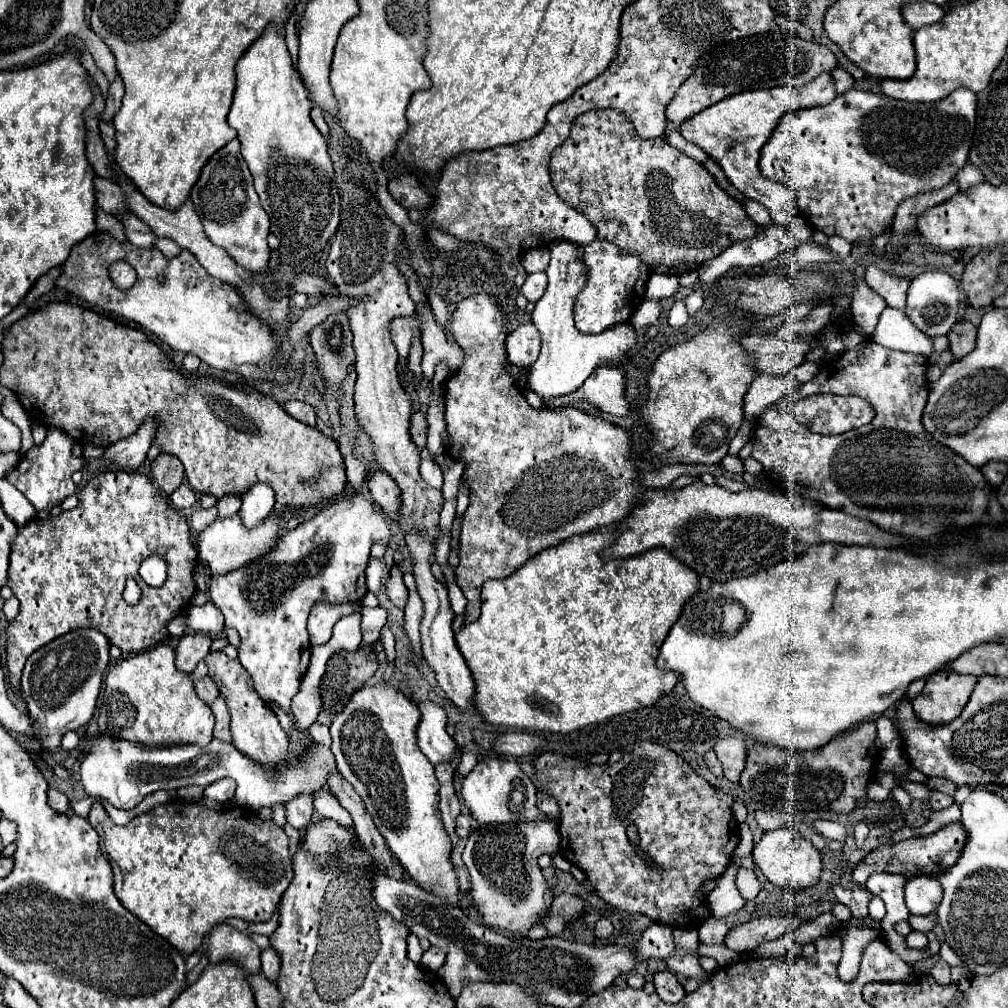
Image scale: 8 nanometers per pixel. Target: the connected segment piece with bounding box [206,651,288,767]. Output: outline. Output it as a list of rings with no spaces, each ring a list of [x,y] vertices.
[[[210,651],[206,657],[206,665],[208,665],[208,677],[218,685],[222,697],[226,699],[226,705],[230,711],[230,733],[232,733],[234,745],[242,753],[246,753],[252,761],[258,761],[260,765],[276,767],[278,763],[284,763],[288,757],[288,735],[280,727],[268,703],[262,701],[254,691],[250,673],[240,665],[238,659],[228,659],[224,651]]]

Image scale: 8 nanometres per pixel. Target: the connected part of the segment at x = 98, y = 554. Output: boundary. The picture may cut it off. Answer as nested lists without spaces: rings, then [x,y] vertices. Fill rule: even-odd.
[[[126,471],[100,473],[98,477],[94,477],[92,481],[86,483],[86,487],[84,487],[82,493],[80,493],[80,503],[78,503],[76,509],[72,509],[72,511],[62,511],[58,517],[48,517],[48,519],[38,519],[38,517],[36,517],[36,519],[32,519],[32,521],[28,521],[26,525],[18,527],[18,539],[12,543],[10,575],[8,575],[8,587],[14,591],[14,595],[16,595],[18,601],[20,601],[20,613],[18,613],[18,617],[16,617],[14,621],[10,621],[8,627],[6,627],[6,637],[8,637],[8,641],[6,641],[6,667],[8,667],[10,689],[12,689],[14,693],[20,693],[20,677],[22,677],[24,663],[26,663],[26,659],[28,659],[36,649],[44,647],[44,645],[50,643],[52,639],[56,639],[56,637],[60,637],[60,635],[72,631],[72,629],[94,627],[94,629],[102,631],[102,633],[108,637],[110,645],[116,645],[116,647],[122,649],[124,653],[138,653],[138,651],[144,651],[144,649],[150,649],[150,647],[158,645],[162,639],[168,637],[168,633],[166,633],[166,623],[168,623],[170,619],[174,619],[180,611],[188,609],[190,603],[192,603],[192,597],[194,597],[194,593],[196,593],[196,587],[194,587],[194,581],[192,581],[192,573],[194,573],[194,567],[196,567],[196,557],[198,557],[198,553],[196,553],[196,547],[194,547],[194,543],[192,543],[190,527],[188,527],[188,523],[186,523],[186,517],[184,517],[178,509],[170,507],[168,501],[166,501],[166,497],[152,485],[152,481],[150,481],[146,475],[140,475],[140,473],[126,473]],[[150,555],[158,555],[158,557],[162,557],[162,559],[168,563],[168,577],[166,577],[166,581],[164,581],[162,587],[148,587],[148,585],[142,581],[142,577],[138,575],[140,563],[142,563],[146,557],[150,557]],[[126,575],[132,575],[132,577],[136,579],[138,587],[142,589],[142,597],[140,597],[140,601],[138,601],[136,605],[128,605],[128,603],[122,599]]]

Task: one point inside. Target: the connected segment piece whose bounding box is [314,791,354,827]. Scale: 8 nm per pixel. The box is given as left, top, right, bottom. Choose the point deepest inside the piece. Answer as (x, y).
(326, 806)

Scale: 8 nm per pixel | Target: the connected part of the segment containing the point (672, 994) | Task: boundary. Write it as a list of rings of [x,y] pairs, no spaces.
[[[660,971],[654,975],[654,985],[656,985],[656,993],[666,1001],[666,1003],[678,1003],[686,991],[684,987],[678,983],[676,975],[672,971]]]

